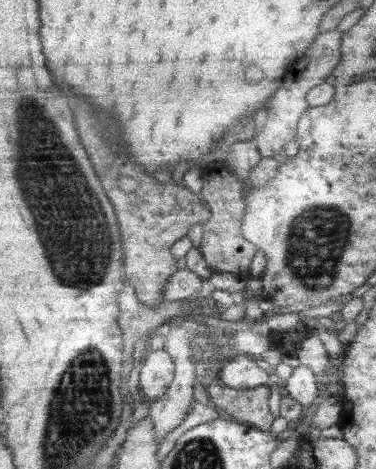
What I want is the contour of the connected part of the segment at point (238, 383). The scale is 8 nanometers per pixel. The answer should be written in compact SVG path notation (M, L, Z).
M234 353L234 357L231 361L227 362L221 371L221 377L224 382L232 388L238 389L254 389L260 386L266 386L273 382L274 377L266 372L258 362L256 358L246 353Z

